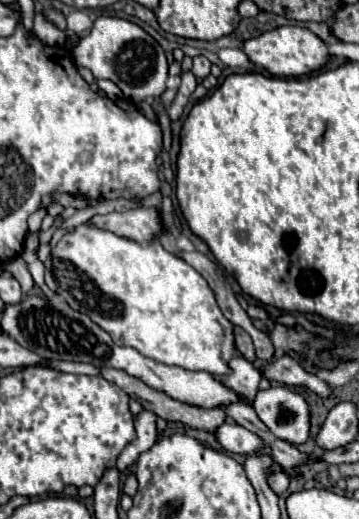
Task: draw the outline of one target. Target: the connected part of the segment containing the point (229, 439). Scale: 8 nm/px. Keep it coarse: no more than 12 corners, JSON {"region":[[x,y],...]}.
{"region":[[224,422],[214,436],[226,452],[252,454],[264,446],[256,434]]}

